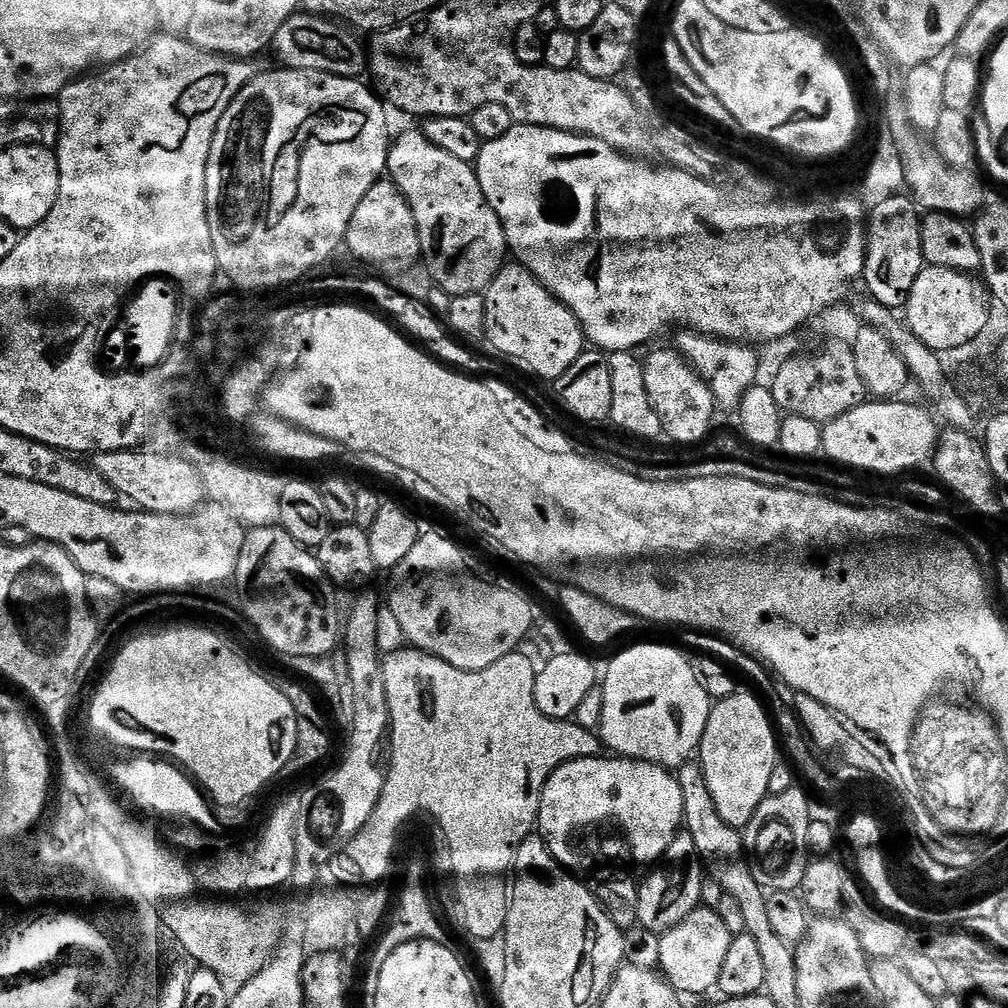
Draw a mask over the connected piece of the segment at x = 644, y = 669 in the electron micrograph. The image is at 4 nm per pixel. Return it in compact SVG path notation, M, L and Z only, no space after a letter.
M636 644L633 648L628 648L625 652L620 652L608 664L608 673L603 673L602 687L604 690L604 701L602 702L602 722L598 729L598 735L601 745L605 749L608 748L609 753L615 754L617 757L625 760L645 760L651 764L657 764L660 768L675 770L689 763L699 753L700 743L702 742L702 734L706 730L706 722L712 713L712 705L714 703L711 696L706 694L706 690L702 690L702 685L698 682L698 678L694 678L694 670L692 669L692 661L686 655L683 656L676 648L671 648L668 644Z

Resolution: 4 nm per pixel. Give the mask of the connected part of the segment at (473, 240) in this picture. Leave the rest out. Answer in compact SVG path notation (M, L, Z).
M416 130L416 132L404 132L400 137L391 141L388 149L388 171L387 175L390 177L393 184L398 186L401 194L408 199L408 205L414 216L414 222L418 228L418 238L420 239L420 255L422 257L422 264L428 267L428 272L432 275L431 283L435 287L440 288L448 295L449 298L453 296L461 296L462 294L474 294L475 292L483 293L485 288L490 286L490 282L500 273L500 269L506 263L506 257L509 255L508 239L502 230L502 222L498 218L498 214L494 214L494 210L488 204L484 203L484 195L482 194L482 186L476 177L476 169L471 164L462 162L459 158L454 158L450 154L446 154L446 150L438 150L438 146L434 146L434 142L430 142L430 138L424 136L423 131Z

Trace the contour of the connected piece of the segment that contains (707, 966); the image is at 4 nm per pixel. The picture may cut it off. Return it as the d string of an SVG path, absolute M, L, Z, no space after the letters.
M703 906L695 908L687 918L678 922L678 926L661 935L659 971L685 997L700 996L703 992L713 991L718 982L718 974L722 974L722 962L730 950L732 938L730 930L726 930L726 925L722 918L718 918L715 910Z

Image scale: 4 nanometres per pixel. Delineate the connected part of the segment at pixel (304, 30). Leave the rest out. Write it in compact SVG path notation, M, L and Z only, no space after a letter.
M297 14L282 22L278 34L274 34L272 39L271 51L276 52L283 67L318 70L322 74L334 74L338 78L355 80L365 75L368 66L365 45L360 45L360 40L355 35L359 36L335 19L315 14Z

